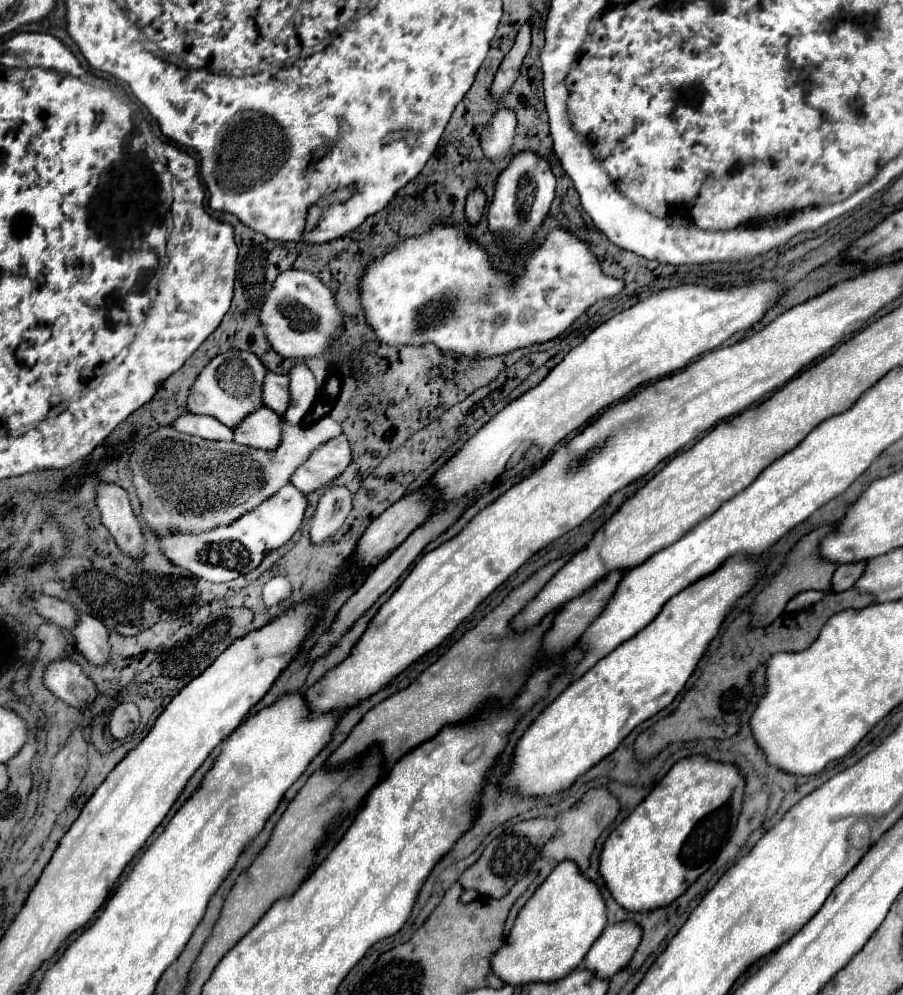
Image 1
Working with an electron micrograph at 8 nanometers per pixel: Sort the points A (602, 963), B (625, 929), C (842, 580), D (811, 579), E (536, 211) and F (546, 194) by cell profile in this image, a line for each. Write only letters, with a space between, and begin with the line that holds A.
A B
C
D
E F

